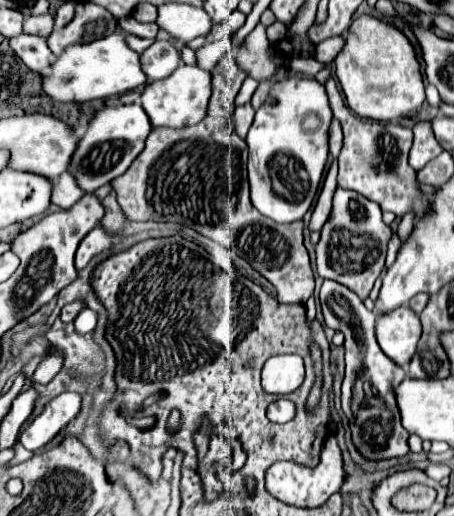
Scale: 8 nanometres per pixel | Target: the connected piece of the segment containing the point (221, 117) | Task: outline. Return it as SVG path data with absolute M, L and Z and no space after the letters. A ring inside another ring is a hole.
M229 51L211 71L211 77L213 77L213 95L211 95L209 111L205 119L193 127L183 127L183 129L155 127L147 137L143 153L131 163L125 175L113 179L111 187L117 193L117 201L129 221L171 221L171 223L187 225L195 229L197 233L225 245L227 249L233 249L239 257L243 257L255 271L259 271L277 289L279 303L303 305L313 295L313 289L315 289L309 255L307 255L307 249L303 247L303 221L297 221L291 225L273 223L271 219L265 219L251 205L251 199L249 199L249 183L245 175L247 145L243 147L245 141L237 137L233 129L235 97L247 73L237 65L233 51Z

